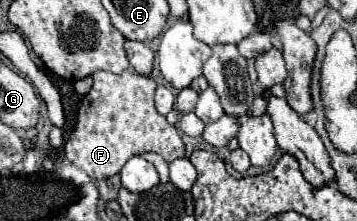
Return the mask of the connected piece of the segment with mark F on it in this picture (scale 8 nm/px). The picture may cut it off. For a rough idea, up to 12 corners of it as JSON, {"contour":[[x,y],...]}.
{"contour":[[95,71],[67,161],[91,179],[183,157],[151,77]]}

